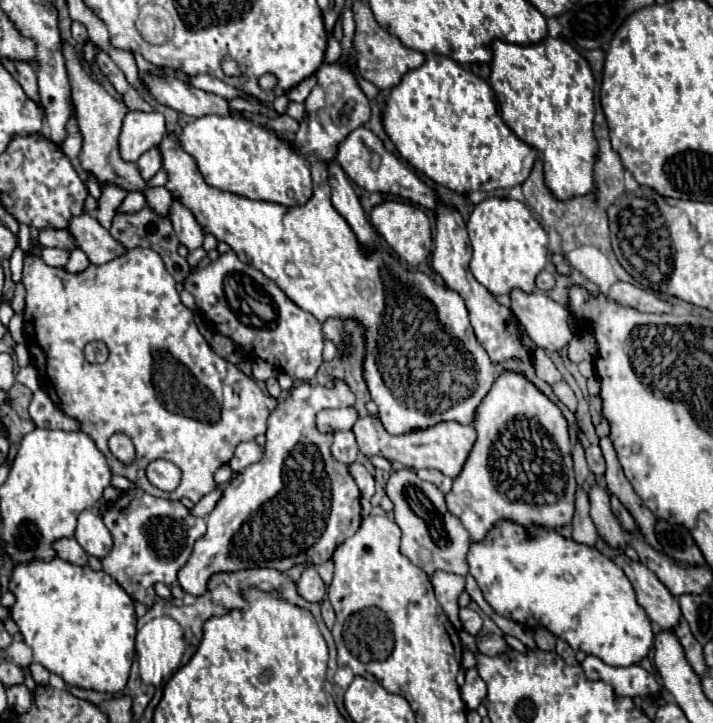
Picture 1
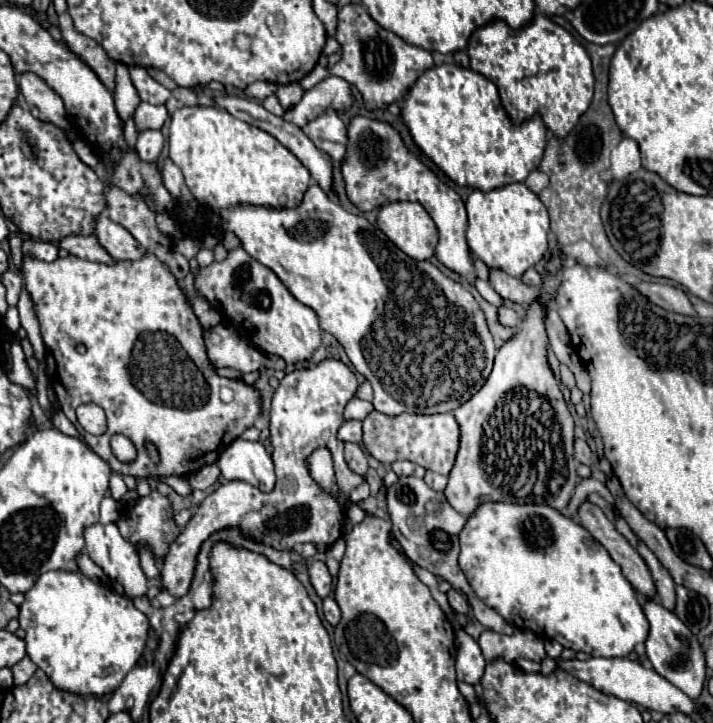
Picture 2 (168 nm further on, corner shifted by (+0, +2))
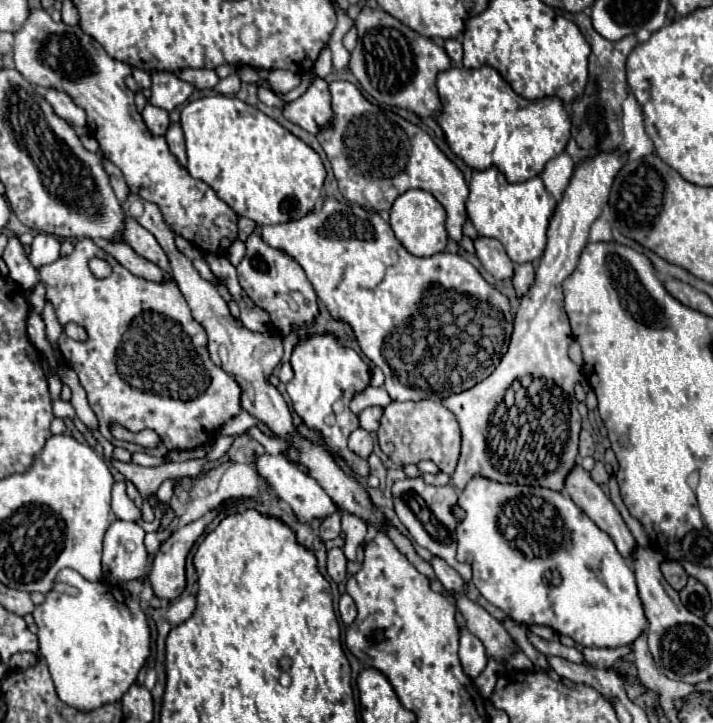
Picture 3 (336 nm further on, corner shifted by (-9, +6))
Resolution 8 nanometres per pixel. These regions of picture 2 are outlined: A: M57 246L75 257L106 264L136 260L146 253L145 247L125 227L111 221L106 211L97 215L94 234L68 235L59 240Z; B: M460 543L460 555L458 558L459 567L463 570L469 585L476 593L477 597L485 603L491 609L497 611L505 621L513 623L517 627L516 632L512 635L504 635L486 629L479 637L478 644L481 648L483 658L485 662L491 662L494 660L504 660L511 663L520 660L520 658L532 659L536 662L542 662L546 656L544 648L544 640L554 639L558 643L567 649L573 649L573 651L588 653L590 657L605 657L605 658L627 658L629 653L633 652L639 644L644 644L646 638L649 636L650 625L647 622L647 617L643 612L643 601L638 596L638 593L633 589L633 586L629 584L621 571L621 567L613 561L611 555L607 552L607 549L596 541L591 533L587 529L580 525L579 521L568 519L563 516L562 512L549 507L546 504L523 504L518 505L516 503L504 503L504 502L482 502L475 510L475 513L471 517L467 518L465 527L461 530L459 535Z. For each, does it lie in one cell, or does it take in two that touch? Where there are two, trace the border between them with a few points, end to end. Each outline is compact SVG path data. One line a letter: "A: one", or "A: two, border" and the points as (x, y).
A: two, border (94, 233), (98, 244), (114, 260)
B: two, border (517, 630), (529, 629), (544, 639)

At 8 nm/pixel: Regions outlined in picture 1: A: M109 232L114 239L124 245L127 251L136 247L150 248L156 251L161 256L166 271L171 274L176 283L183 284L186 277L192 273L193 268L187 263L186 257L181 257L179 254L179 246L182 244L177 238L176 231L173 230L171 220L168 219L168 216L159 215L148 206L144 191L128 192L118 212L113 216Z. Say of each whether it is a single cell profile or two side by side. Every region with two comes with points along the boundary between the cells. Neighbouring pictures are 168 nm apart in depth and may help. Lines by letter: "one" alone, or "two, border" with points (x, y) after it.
A: two, border (147, 206), (143, 206), (136, 212), (118, 212)

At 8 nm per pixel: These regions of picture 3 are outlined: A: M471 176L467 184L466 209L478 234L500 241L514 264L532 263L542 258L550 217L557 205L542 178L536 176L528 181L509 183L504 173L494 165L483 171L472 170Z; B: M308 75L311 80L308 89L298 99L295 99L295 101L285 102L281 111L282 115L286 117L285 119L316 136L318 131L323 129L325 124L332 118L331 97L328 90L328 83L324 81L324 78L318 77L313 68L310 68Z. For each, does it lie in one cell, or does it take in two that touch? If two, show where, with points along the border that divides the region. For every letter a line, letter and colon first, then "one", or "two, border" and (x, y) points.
A: one
B: one

